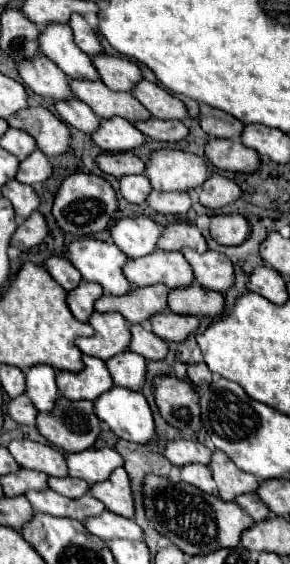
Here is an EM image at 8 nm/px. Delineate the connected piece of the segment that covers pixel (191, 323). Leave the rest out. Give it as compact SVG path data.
M161 312L153 316L149 322L151 330L167 342L185 342L187 336L197 332L199 328L199 320L195 316L183 316L175 312Z

